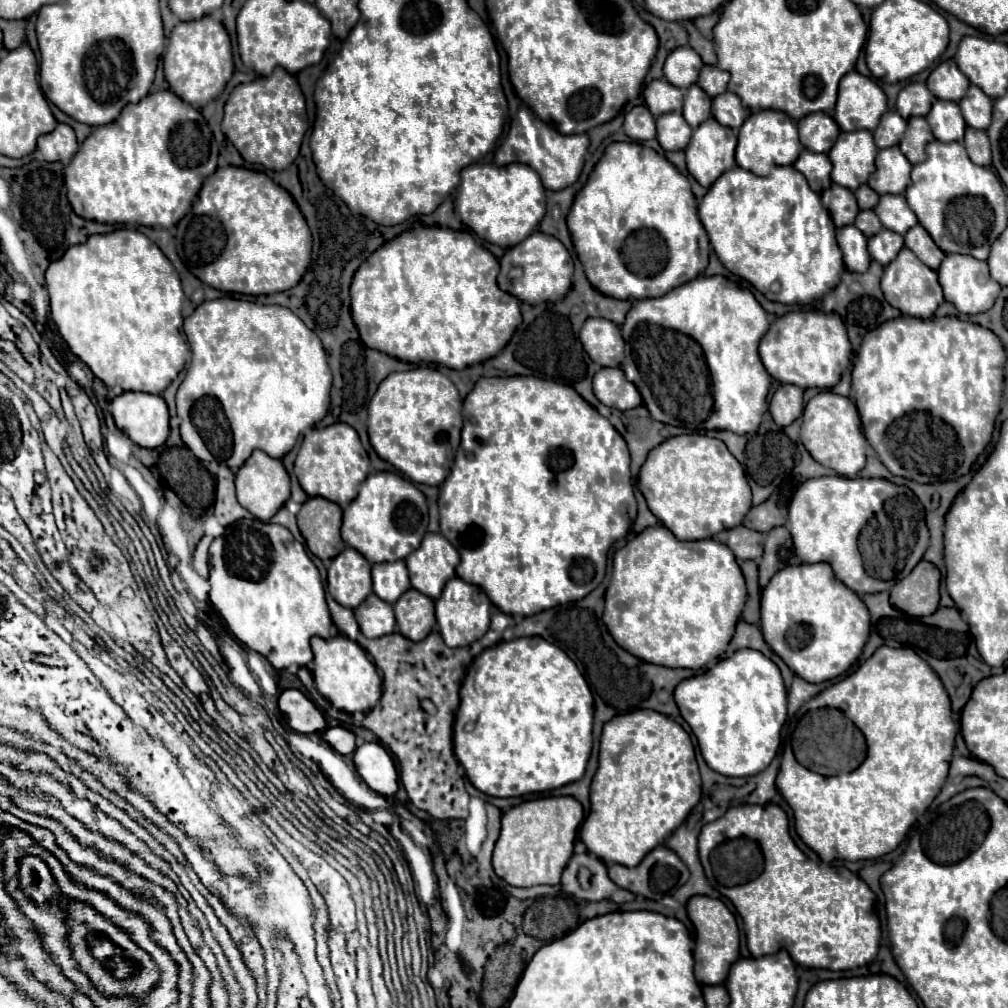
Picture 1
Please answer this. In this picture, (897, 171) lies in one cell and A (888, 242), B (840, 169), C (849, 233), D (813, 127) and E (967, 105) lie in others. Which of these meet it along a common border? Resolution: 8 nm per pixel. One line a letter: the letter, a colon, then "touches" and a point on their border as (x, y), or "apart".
A: apart
B: touches (874, 165)
C: apart
D: apart
E: apart

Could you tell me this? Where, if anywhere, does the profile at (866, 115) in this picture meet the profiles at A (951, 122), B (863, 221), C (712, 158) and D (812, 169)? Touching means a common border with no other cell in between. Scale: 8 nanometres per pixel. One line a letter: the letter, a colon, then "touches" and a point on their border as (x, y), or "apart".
A: apart
B: apart
C: apart
D: apart

